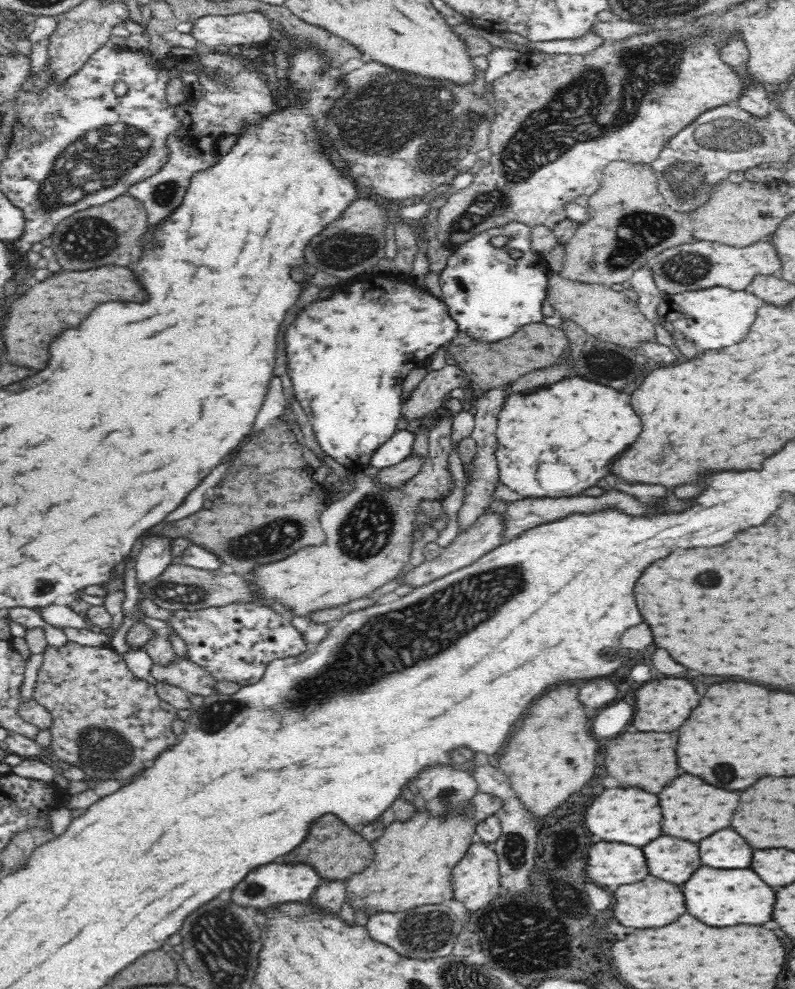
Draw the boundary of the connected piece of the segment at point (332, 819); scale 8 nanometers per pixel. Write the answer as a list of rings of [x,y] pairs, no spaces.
[[[324,816],[324,820],[320,820],[320,824],[316,824],[316,828],[312,828],[312,836],[308,836],[306,842],[300,844],[300,848],[296,848],[296,852],[292,852],[292,856],[284,858],[286,860],[284,864],[308,864],[308,866],[314,868],[316,875],[320,876],[320,882],[323,878],[328,882],[346,881],[353,875],[360,875],[360,872],[366,870],[373,858],[374,851],[370,842],[364,840],[354,829],[348,828],[346,824],[340,824],[340,820],[336,820],[336,816]]]

